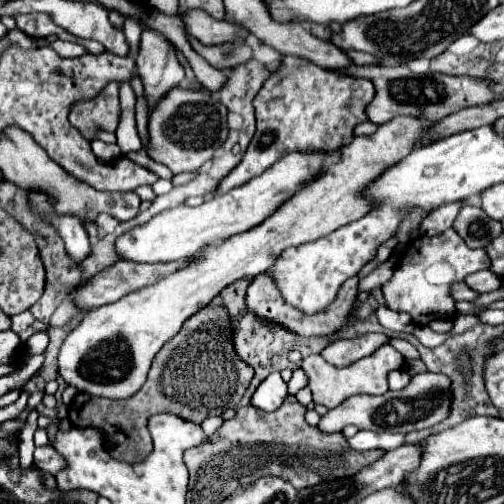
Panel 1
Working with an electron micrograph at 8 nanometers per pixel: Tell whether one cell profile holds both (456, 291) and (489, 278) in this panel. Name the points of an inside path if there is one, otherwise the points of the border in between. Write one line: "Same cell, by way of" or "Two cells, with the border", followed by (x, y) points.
Two cells, with the border (464, 281), (472, 290), (479, 292), (479, 294)

